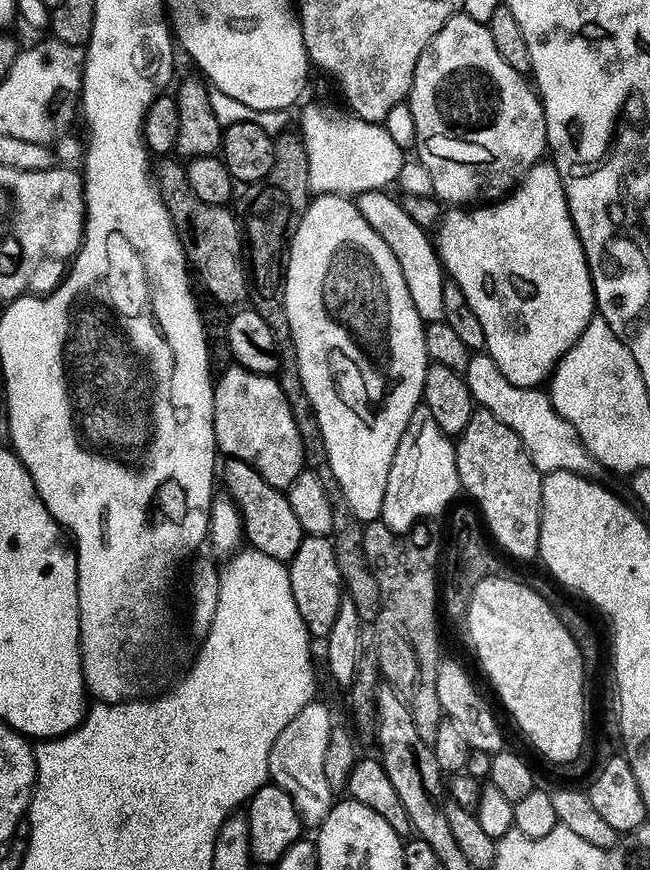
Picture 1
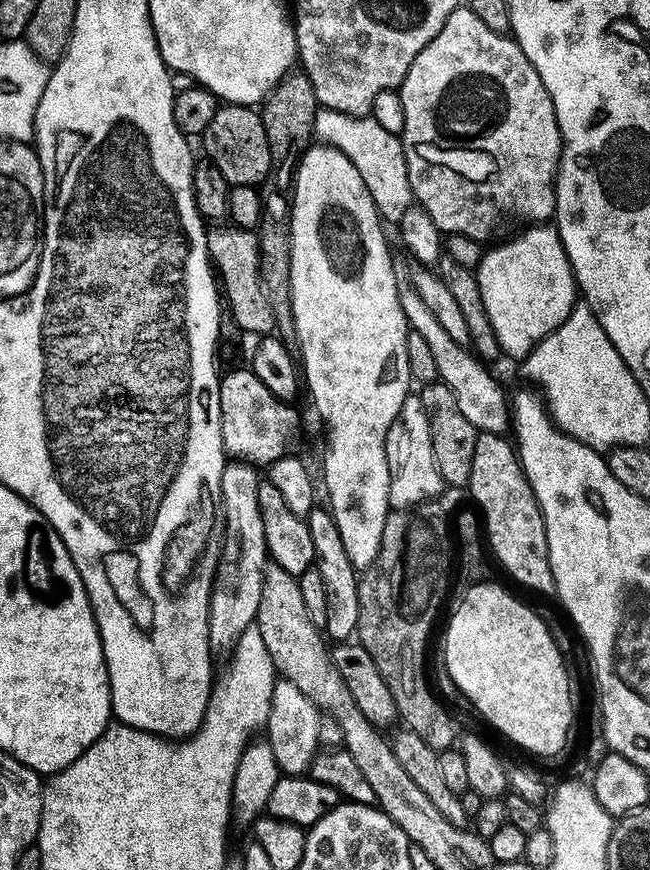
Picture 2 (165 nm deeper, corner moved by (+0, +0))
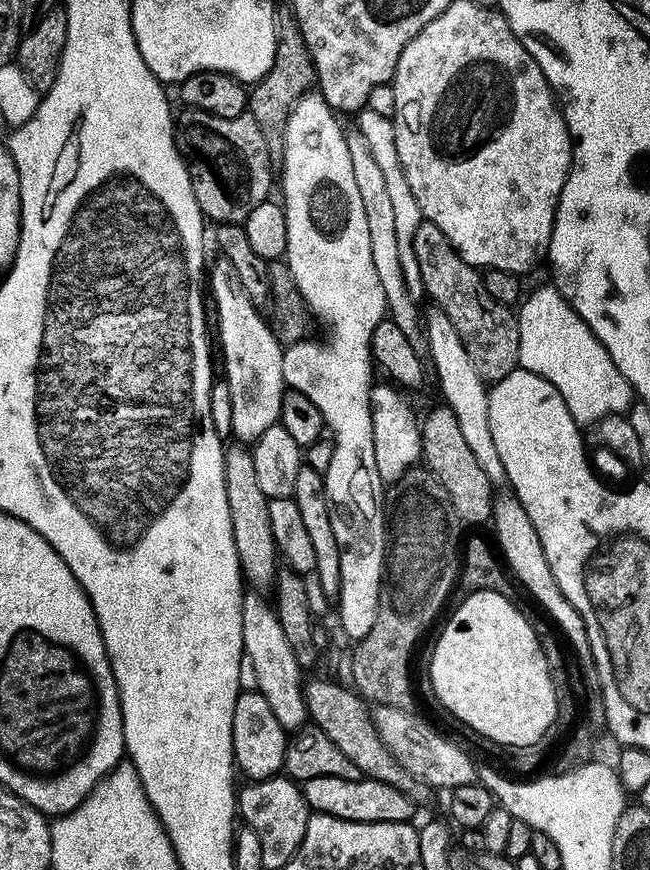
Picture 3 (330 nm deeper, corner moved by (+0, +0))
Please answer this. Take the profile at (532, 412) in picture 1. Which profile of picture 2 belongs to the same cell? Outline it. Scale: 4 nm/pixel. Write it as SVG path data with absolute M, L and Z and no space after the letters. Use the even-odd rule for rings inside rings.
M397 279L396 285L398 302L402 306L402 314L408 320L409 329L426 338L426 346L430 346L430 354L434 357L439 383L445 384L454 394L454 398L458 398L458 410L462 410L466 422L470 422L477 430L507 433L510 428L510 404L506 399L506 392L504 396L500 389L499 382L484 369L487 367L465 345L459 344L446 334L441 322L431 313L425 302L422 302L411 279Z

